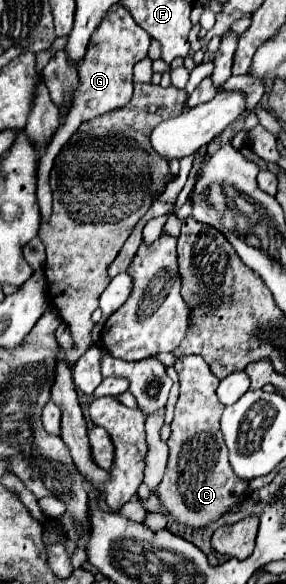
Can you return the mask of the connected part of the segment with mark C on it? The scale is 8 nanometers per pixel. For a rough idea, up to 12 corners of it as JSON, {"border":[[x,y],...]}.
{"border":[[201,355],[181,395],[155,495],[205,527],[245,501],[219,429],[219,379]]}

